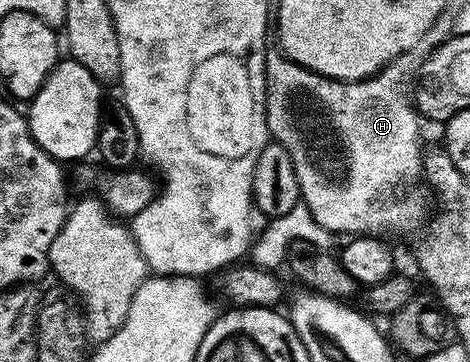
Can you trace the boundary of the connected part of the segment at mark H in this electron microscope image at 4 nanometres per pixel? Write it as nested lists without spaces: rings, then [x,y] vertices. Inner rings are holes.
[[[267,46],[266,120],[271,140],[279,143],[288,157],[292,157],[301,202],[316,222],[331,233],[345,237],[390,235],[398,223],[394,214],[401,207],[416,206],[422,199],[420,180],[424,175],[424,151],[418,148],[420,116],[406,84],[406,67],[410,67],[410,63],[414,63],[414,55],[402,59],[398,67],[390,64],[383,67],[368,79],[342,83],[298,66],[287,55],[281,54],[277,46]]]

